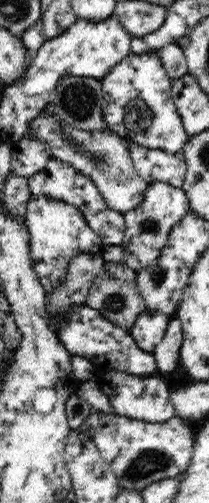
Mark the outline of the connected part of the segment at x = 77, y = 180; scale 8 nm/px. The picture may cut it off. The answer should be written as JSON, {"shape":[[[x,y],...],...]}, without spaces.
{"shape":[[[50,158],[42,171],[27,177],[27,182],[30,196],[50,196],[54,200],[80,208],[84,212],[84,218],[90,221],[90,228],[101,238],[104,245],[121,246],[124,235],[126,235],[126,221],[123,214],[119,210],[110,209],[93,181],[84,177],[75,167],[56,158]]]}

